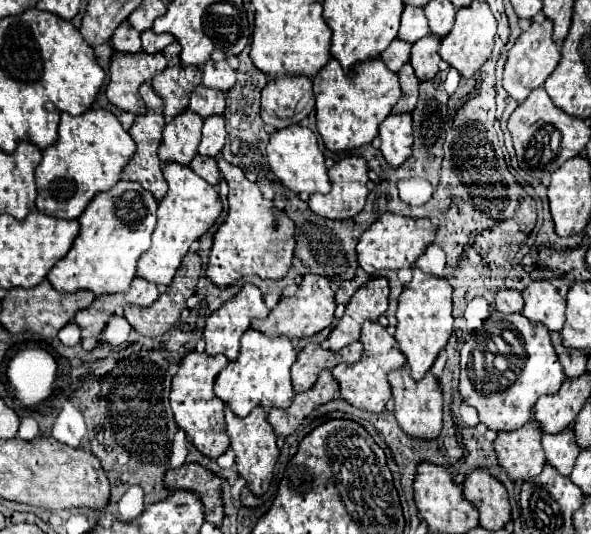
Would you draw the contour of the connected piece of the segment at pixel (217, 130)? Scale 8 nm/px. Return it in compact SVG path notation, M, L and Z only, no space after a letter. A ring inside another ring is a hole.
M212 114L204 118L202 126L202 142L198 146L198 154L202 156L218 156L222 146L226 144L226 128L224 128L224 116Z

